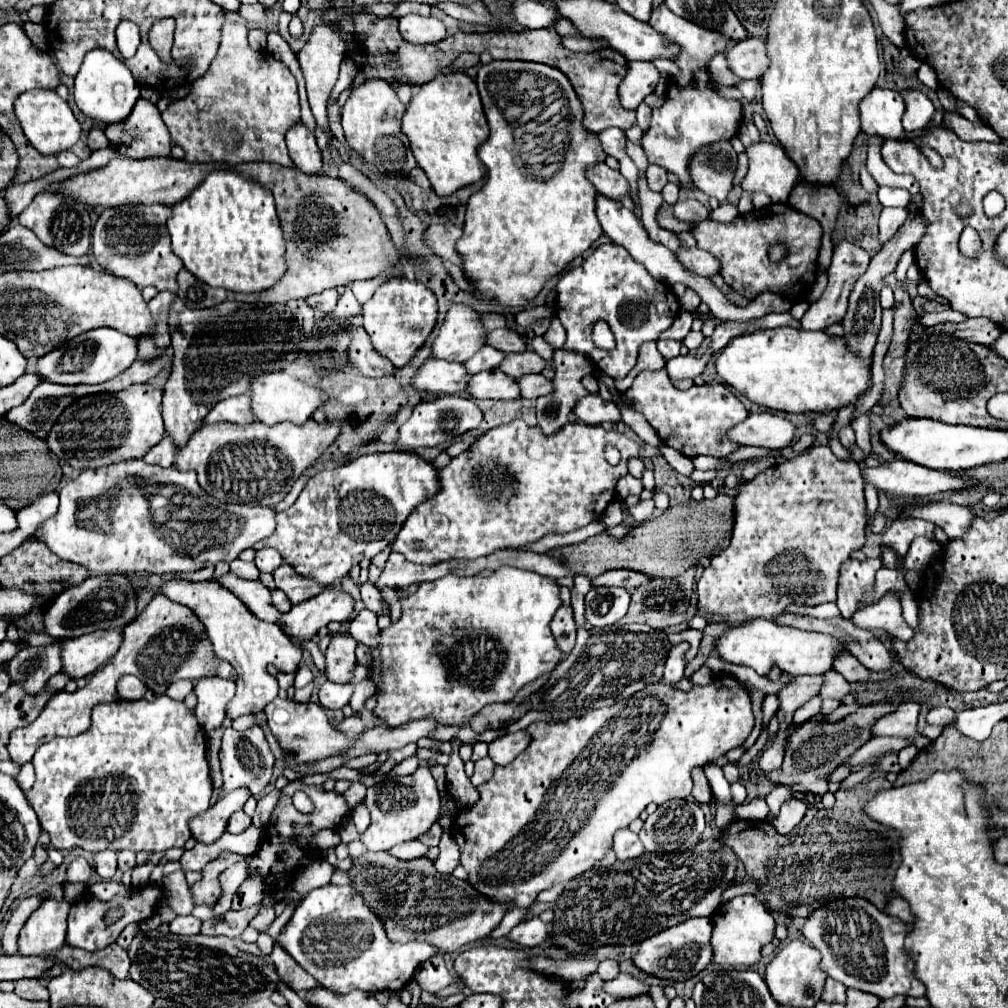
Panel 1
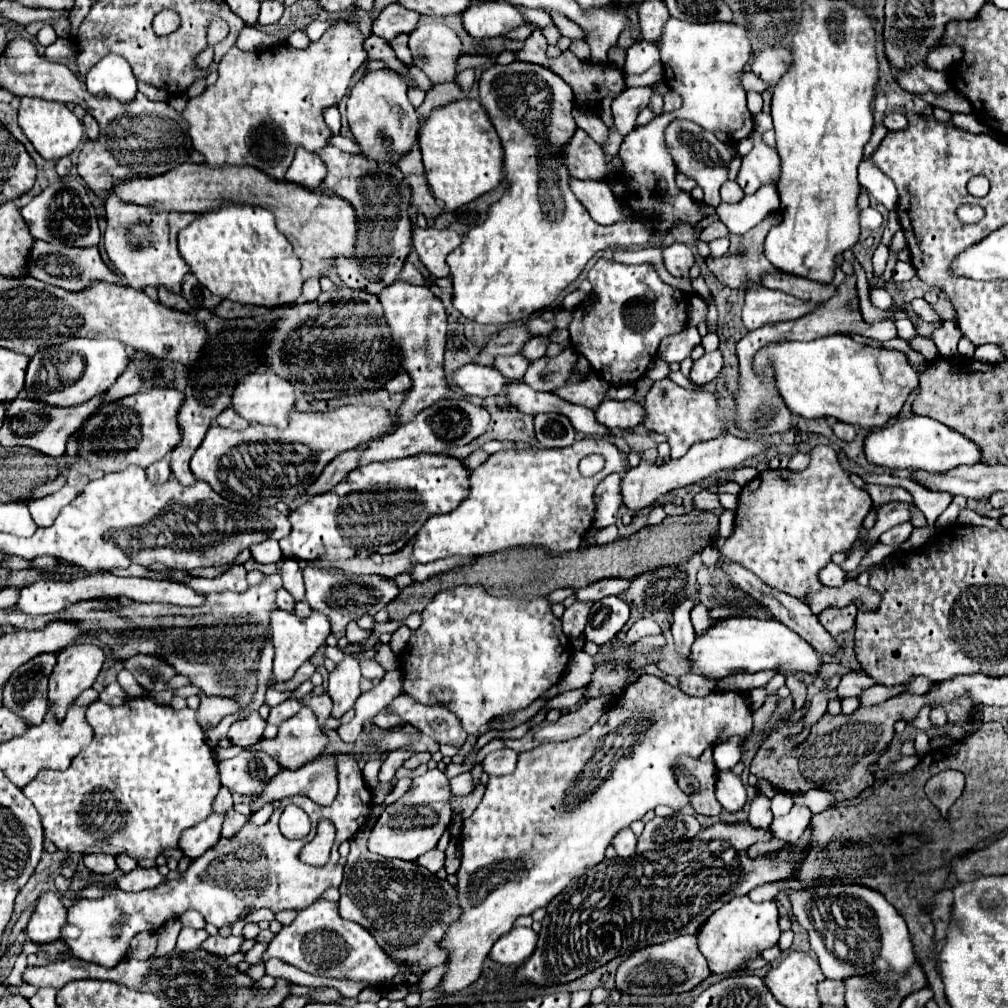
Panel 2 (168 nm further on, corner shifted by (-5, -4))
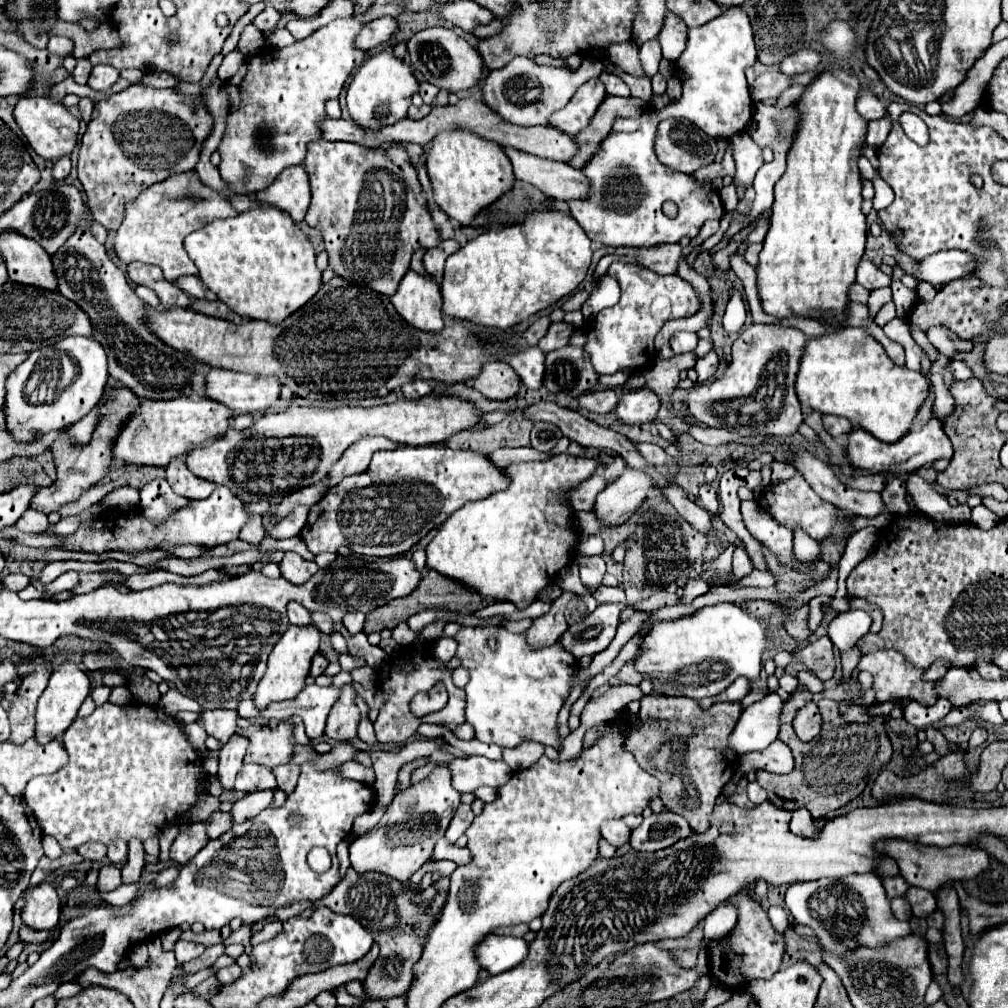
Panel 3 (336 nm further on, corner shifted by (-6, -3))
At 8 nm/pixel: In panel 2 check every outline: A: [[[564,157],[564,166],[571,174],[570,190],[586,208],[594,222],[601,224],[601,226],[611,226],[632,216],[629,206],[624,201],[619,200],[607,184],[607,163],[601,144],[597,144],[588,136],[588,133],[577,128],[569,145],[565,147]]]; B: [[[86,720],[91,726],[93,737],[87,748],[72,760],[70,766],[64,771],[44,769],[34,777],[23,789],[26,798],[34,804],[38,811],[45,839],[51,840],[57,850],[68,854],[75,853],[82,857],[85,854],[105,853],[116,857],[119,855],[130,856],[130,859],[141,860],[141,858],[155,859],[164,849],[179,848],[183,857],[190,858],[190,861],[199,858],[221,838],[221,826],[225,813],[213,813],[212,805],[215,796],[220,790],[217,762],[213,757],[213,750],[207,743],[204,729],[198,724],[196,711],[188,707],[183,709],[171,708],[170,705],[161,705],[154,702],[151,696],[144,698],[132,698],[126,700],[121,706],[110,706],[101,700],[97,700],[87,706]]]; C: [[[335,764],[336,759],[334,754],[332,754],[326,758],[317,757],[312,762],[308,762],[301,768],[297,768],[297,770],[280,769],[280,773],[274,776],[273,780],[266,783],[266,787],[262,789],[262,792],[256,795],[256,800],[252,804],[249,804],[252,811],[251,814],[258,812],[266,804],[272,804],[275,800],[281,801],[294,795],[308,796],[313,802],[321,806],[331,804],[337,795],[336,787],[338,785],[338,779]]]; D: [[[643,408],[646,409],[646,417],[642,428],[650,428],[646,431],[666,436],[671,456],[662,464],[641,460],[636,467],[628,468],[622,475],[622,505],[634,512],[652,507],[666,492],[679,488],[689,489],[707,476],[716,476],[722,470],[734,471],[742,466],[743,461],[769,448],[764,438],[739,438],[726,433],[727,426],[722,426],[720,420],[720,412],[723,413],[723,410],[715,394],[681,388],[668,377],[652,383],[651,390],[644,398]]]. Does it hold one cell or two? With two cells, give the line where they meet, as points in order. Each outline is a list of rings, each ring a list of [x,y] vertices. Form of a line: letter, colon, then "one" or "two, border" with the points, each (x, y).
A: two, border (571, 177), (589, 179), (606, 180)
B: two, border (212, 813), (191, 827), (186, 828), (177, 841), (178, 847)
C: one
D: two, border (725, 433), (694, 443), (681, 456), (670, 458)

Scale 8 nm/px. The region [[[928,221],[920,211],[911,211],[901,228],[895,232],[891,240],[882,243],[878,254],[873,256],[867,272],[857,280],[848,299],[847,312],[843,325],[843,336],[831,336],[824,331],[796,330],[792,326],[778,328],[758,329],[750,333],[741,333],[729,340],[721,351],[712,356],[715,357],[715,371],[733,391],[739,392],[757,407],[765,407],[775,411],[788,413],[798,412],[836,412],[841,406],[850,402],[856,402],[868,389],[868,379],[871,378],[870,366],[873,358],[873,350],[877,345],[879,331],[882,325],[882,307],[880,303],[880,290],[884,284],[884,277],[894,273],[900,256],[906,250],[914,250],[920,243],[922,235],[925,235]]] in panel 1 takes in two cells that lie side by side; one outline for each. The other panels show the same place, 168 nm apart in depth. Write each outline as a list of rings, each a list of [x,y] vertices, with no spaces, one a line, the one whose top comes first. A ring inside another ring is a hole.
[[[911,211],[908,218],[905,219],[901,228],[895,232],[891,240],[882,243],[882,247],[878,254],[873,256],[869,263],[867,272],[857,280],[848,299],[847,312],[844,320],[840,324],[843,325],[843,336],[845,344],[849,351],[862,359],[866,365],[871,366],[873,358],[873,350],[877,345],[879,331],[882,325],[882,307],[880,303],[880,290],[884,284],[884,277],[894,273],[900,256],[906,250],[914,250],[920,243],[922,235],[925,235],[928,221],[925,220],[920,211]]]
[[[792,326],[741,333],[712,356],[715,357],[717,375],[730,389],[739,392],[745,400],[747,396],[759,408],[788,413],[836,412],[841,406],[856,402],[868,389],[868,379],[871,378],[870,366],[849,351],[841,336],[831,336],[824,331],[796,330]]]

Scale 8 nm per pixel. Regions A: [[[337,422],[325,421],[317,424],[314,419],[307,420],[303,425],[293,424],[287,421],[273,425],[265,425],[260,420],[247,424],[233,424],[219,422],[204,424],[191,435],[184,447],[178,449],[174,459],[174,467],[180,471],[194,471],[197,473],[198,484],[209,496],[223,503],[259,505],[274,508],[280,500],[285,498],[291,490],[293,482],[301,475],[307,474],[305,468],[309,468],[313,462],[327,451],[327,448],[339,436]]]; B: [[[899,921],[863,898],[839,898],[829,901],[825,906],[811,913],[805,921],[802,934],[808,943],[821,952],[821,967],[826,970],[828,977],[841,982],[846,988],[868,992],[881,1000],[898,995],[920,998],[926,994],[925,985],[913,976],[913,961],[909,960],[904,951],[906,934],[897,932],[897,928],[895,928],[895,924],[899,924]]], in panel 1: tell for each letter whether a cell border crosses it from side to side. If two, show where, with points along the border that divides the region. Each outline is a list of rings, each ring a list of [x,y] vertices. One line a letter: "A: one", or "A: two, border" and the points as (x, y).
A: one
B: one

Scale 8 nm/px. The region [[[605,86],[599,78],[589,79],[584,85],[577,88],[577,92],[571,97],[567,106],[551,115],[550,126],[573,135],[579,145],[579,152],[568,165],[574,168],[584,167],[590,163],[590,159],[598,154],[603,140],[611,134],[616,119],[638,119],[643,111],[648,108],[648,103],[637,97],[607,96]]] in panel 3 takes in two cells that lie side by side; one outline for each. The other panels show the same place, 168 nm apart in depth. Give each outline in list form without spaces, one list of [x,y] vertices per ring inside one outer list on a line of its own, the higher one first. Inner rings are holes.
[[[599,78],[589,79],[577,88],[567,106],[551,115],[550,126],[569,135],[578,135],[590,126],[595,112],[607,96],[605,92],[605,86]]]
[[[606,96],[595,112],[590,126],[574,136],[579,152],[568,165],[583,170],[590,159],[598,154],[603,140],[611,134],[616,119],[638,119],[648,107],[648,103],[637,97]]]

